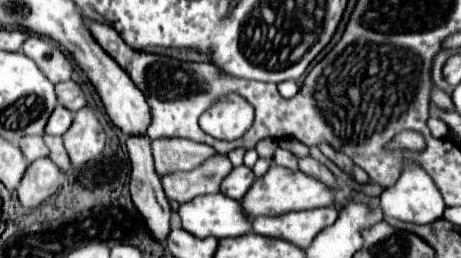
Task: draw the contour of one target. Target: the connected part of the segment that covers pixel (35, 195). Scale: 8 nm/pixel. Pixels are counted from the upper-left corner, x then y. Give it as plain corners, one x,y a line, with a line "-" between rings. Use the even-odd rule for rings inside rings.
43,157
27,167
17,187
17,197
23,207
37,207
47,197
51,197
59,189
59,185
61,169
49,157

